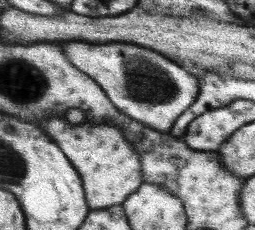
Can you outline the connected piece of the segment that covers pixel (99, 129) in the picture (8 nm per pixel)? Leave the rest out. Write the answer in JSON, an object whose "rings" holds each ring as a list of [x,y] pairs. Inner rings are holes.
{"rings":[[[55,114],[35,124],[43,128],[46,135],[55,139],[55,143],[59,143],[59,147],[63,147],[63,151],[67,153],[69,161],[83,180],[85,199],[90,210],[122,205],[144,182],[139,153],[133,150],[133,144],[126,139],[126,133],[122,132],[118,124],[105,121],[99,124],[89,121],[70,124],[65,117]]]}

